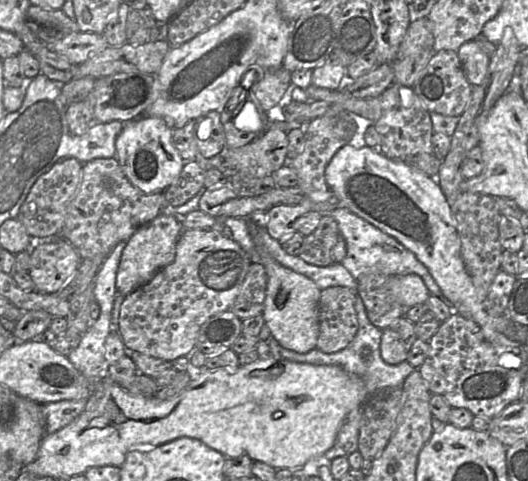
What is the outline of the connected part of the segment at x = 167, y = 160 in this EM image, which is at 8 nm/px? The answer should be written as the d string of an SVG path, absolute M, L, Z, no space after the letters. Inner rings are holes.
M140 116L125 123L115 141L116 158L130 182L144 193L164 192L179 176L185 164L172 142L171 129L164 119L152 116Z

